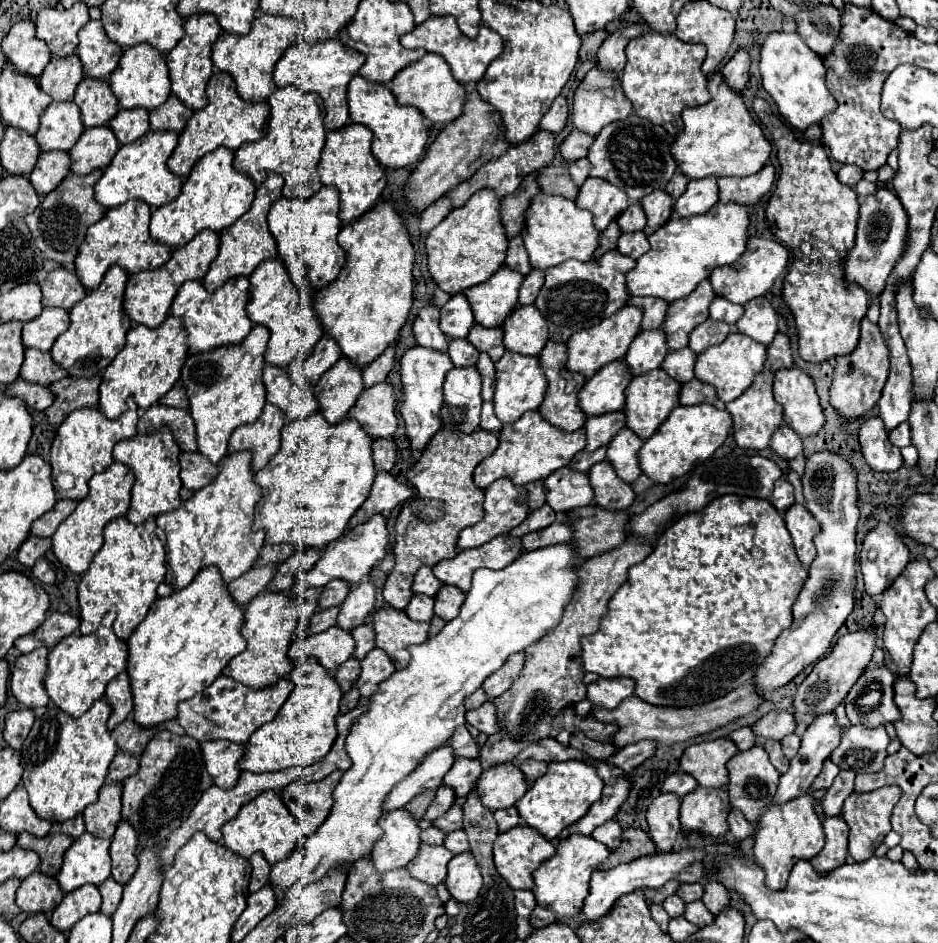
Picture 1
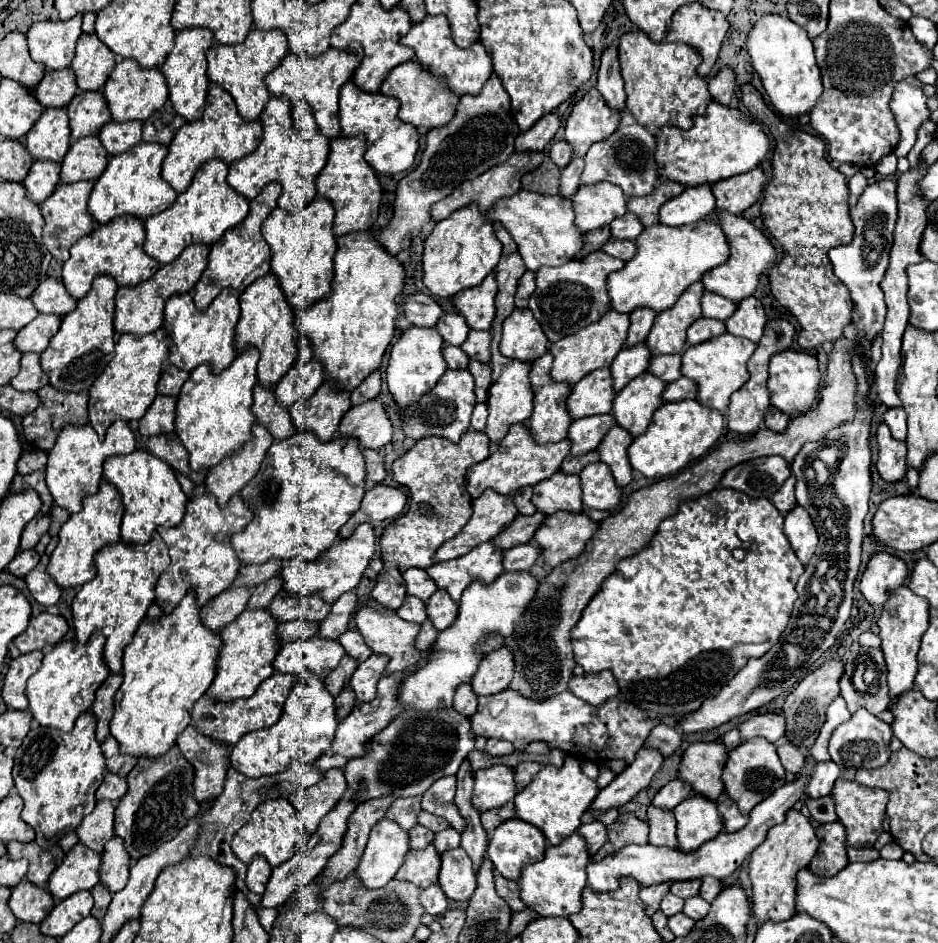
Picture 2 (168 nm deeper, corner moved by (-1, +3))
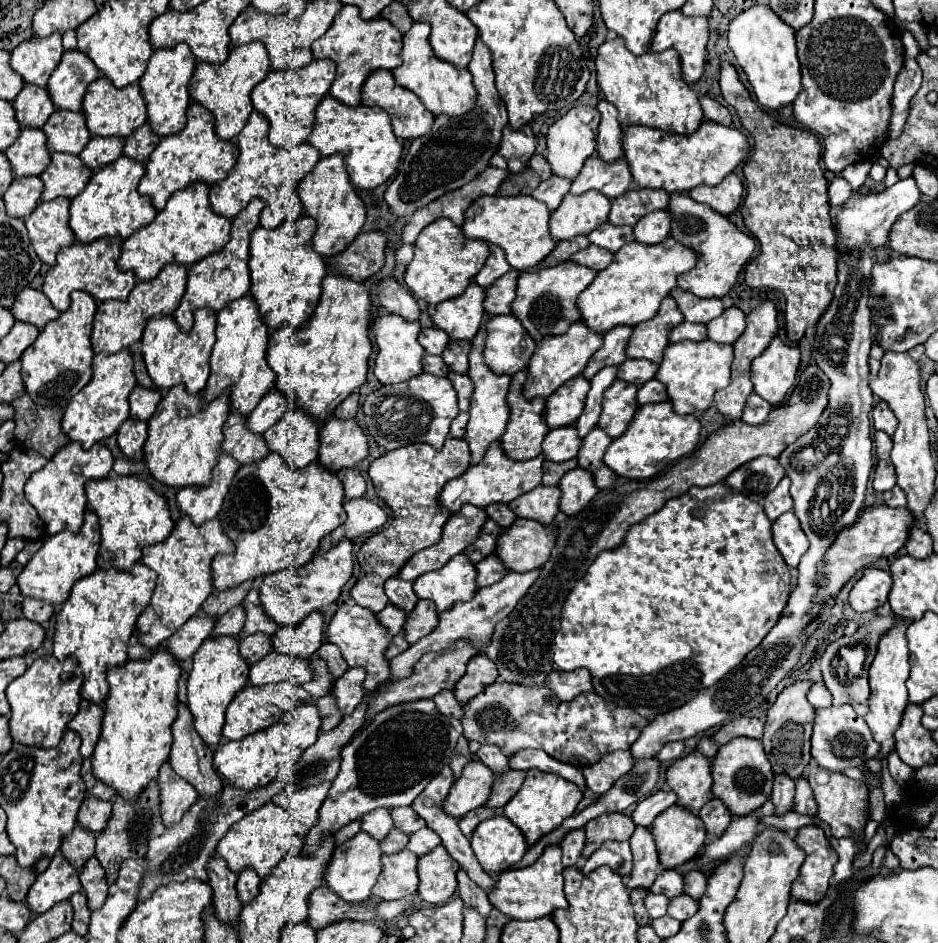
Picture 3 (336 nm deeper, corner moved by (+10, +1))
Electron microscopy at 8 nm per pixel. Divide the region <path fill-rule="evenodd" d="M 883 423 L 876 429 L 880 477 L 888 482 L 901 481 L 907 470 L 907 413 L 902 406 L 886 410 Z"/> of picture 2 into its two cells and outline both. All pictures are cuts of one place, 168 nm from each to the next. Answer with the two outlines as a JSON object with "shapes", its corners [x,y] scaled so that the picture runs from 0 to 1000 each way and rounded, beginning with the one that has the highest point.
{"shapes":[[[[962,431],[945,435],[941,449],[949,454],[950,461],[956,468],[965,469],[967,462],[967,438]]],[[[938,449],[934,455],[936,489],[934,495],[938,506],[947,511],[961,510],[967,498],[967,472],[951,463],[949,454]]]]}

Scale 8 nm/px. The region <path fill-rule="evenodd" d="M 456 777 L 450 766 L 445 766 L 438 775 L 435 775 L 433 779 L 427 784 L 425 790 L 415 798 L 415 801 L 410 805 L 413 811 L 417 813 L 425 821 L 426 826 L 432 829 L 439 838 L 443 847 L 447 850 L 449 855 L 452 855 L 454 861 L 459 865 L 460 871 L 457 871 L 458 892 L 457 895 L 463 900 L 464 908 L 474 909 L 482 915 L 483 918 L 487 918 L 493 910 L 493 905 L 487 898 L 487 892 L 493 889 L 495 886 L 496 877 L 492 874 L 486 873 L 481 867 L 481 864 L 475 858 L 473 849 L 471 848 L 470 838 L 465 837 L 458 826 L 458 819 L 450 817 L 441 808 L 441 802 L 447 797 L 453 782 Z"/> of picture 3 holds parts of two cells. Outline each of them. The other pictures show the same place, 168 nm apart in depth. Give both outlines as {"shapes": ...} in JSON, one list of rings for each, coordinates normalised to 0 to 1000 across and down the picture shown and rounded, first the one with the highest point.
{"shapes":[[[[474,812],[467,822],[464,822],[464,824],[459,826],[455,835],[453,835],[453,838],[442,846],[442,849],[440,849],[437,855],[442,862],[451,867],[454,876],[468,885],[472,898],[474,898],[479,907],[482,907],[484,913],[488,915],[490,923],[496,923],[498,929],[500,929],[503,934],[506,934],[515,945],[520,946],[528,940],[529,930],[518,926],[511,913],[506,910],[504,900],[502,899],[501,889],[496,888],[496,885],[491,883],[488,876],[488,869],[480,866],[480,864],[477,864],[470,857],[470,850],[473,849],[477,842],[479,842],[485,827],[486,824],[484,823],[483,817],[480,815],[480,812]]],[[[496,923],[487,924],[488,946],[487,949],[494,954],[495,963],[505,964],[519,973],[526,965],[526,960],[519,952],[519,946],[515,945],[506,934],[503,934]]]]}

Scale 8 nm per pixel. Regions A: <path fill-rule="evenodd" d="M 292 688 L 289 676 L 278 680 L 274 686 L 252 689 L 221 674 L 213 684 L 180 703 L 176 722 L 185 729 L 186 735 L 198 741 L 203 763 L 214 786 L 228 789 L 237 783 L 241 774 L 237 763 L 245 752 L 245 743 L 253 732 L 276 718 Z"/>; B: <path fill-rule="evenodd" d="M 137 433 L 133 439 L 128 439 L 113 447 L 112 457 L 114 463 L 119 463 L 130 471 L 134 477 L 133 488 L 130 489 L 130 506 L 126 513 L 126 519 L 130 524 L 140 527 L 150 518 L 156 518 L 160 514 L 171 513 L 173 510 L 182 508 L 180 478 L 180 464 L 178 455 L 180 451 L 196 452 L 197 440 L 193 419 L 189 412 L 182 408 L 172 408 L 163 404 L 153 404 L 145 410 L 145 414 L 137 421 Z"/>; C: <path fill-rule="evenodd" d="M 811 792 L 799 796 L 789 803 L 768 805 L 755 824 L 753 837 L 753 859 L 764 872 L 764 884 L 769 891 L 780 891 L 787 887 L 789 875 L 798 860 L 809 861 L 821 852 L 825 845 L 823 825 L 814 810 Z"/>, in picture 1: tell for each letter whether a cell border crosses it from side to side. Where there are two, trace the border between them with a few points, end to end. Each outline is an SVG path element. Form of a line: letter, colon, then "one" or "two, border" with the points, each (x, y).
A: two, border (198, 742), (211, 739), (228, 739), (244, 744)
B: two, border (138, 435), (157, 431), (164, 427), (175, 440), (176, 446), (180, 450)
C: one

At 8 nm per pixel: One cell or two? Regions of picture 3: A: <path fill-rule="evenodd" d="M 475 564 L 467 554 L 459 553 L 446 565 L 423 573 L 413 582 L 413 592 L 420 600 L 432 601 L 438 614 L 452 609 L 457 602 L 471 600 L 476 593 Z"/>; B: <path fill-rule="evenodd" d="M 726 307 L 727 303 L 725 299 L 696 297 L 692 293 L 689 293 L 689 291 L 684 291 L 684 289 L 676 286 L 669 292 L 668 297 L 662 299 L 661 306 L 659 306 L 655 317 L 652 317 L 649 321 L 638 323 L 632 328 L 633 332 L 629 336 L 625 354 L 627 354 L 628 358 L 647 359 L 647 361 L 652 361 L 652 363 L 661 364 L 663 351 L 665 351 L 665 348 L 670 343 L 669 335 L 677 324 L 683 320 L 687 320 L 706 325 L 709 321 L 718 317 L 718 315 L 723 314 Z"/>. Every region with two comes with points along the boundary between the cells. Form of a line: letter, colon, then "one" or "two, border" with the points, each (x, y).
A: one
B: two, border (668, 297), (676, 303), (684, 319)

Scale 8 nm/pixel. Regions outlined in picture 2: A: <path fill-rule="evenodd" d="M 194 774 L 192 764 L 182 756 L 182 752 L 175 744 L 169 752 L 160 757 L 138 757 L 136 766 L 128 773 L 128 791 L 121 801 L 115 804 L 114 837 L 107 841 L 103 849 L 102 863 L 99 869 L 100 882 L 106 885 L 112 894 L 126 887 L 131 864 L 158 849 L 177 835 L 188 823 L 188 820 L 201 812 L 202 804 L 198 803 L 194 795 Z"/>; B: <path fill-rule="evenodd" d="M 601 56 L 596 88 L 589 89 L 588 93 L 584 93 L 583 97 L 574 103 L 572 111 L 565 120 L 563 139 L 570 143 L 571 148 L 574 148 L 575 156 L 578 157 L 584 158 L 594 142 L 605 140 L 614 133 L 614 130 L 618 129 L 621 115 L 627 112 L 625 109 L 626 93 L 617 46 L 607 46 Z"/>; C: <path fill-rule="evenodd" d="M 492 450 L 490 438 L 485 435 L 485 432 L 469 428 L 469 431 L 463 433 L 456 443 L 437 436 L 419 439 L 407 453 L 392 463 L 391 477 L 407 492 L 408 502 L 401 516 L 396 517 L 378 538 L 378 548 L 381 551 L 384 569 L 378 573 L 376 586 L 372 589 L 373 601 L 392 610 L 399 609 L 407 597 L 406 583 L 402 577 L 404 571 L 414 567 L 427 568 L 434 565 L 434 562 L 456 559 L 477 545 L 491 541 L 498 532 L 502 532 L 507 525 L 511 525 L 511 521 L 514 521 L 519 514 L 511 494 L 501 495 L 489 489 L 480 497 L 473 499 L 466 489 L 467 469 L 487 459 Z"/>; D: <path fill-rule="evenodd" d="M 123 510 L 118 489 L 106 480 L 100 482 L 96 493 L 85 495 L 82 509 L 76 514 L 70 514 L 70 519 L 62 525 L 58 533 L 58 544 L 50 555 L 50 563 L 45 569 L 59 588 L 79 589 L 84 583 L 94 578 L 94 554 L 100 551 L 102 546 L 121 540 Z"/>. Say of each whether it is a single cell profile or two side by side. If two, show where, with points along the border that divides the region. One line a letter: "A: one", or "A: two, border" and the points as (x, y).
A: two, border (115, 835), (117, 834), (122, 839), (122, 843), (133, 861)
B: two, border (596, 88), (605, 102), (621, 114)
C: two, border (473, 499), (469, 519), (456, 534), (435, 551), (433, 562)
D: one

